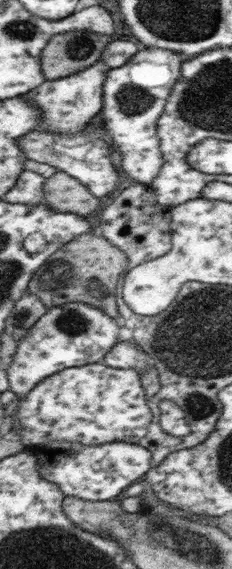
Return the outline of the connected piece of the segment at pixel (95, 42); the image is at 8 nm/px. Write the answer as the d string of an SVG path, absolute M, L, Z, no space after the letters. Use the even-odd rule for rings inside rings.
M80 31L76 32L76 35L74 32L54 35L41 54L42 74L46 80L56 80L79 73L96 64L106 45L110 45L115 39L115 36L100 36L92 32Z

